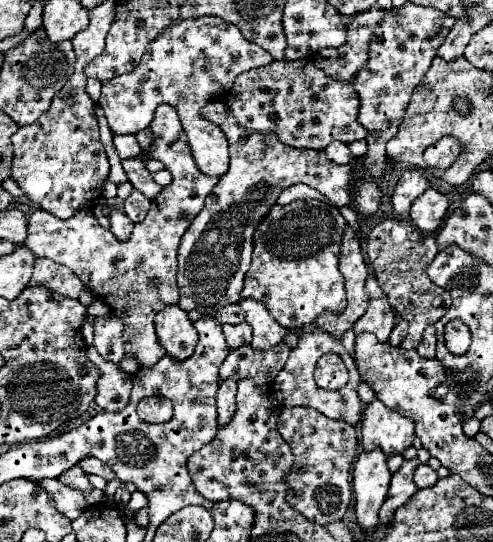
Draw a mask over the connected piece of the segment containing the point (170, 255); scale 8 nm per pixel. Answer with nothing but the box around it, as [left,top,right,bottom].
[24,104,218,368]

